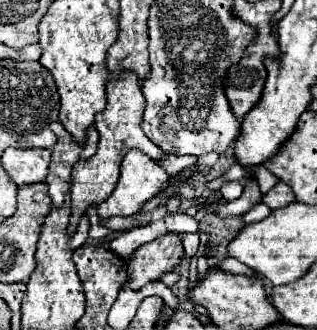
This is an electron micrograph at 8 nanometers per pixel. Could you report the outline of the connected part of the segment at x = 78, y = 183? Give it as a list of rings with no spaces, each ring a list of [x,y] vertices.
[[[124,71],[122,75],[112,75],[106,85],[108,105],[102,113],[96,115],[96,129],[100,133],[98,151],[94,157],[80,161],[72,167],[72,213],[82,215],[88,211],[90,205],[98,205],[114,191],[120,175],[120,161],[132,149],[144,151],[150,159],[160,159],[164,155],[156,143],[152,143],[142,131],[142,113],[144,113],[144,95],[140,91],[138,75],[134,71]]]

